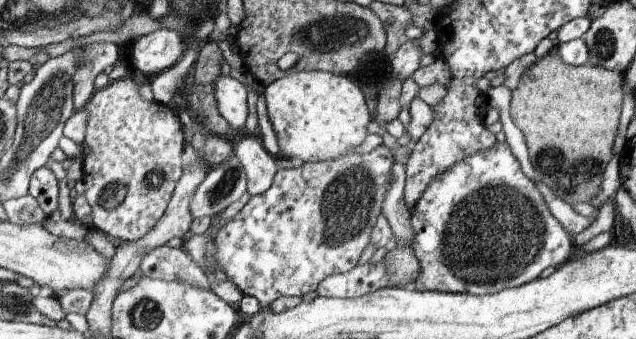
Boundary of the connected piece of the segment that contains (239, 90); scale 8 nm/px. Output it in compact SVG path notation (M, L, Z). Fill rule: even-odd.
M220 76L215 83L216 108L219 114L234 128L242 130L247 122L248 85L243 78Z

